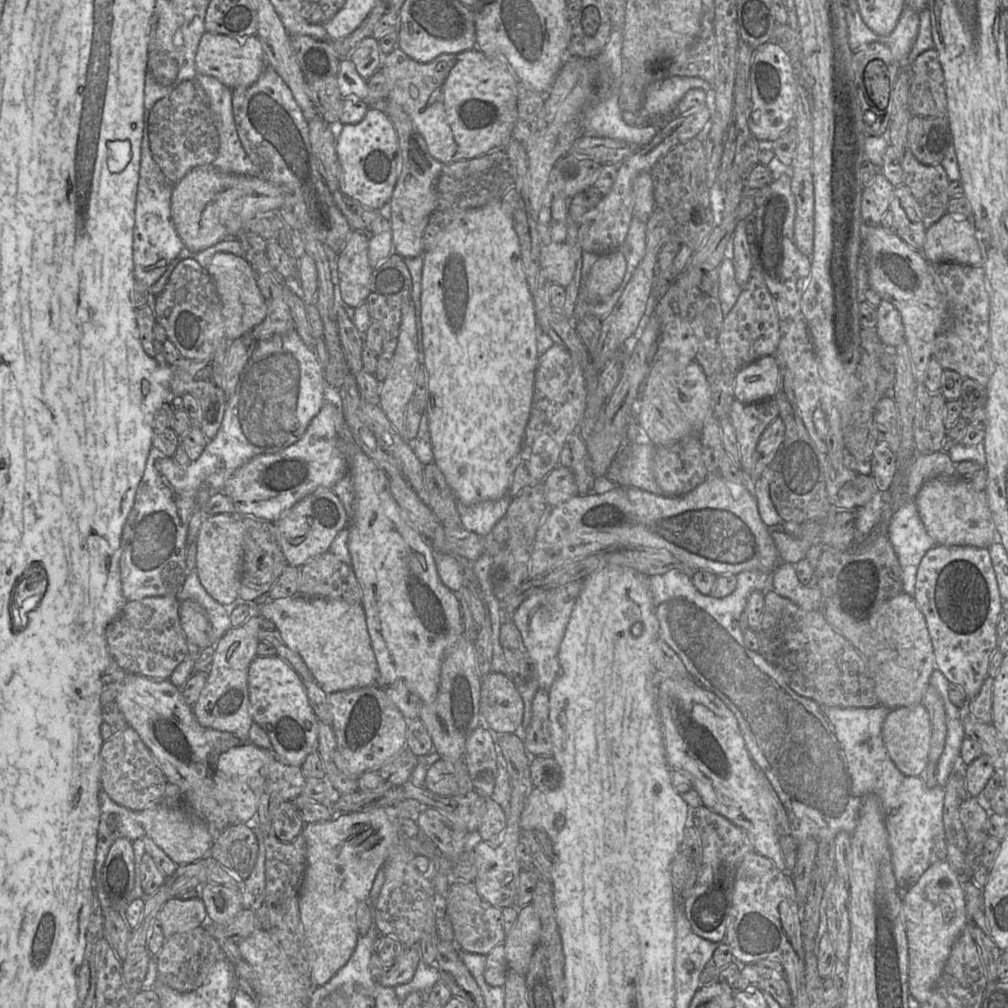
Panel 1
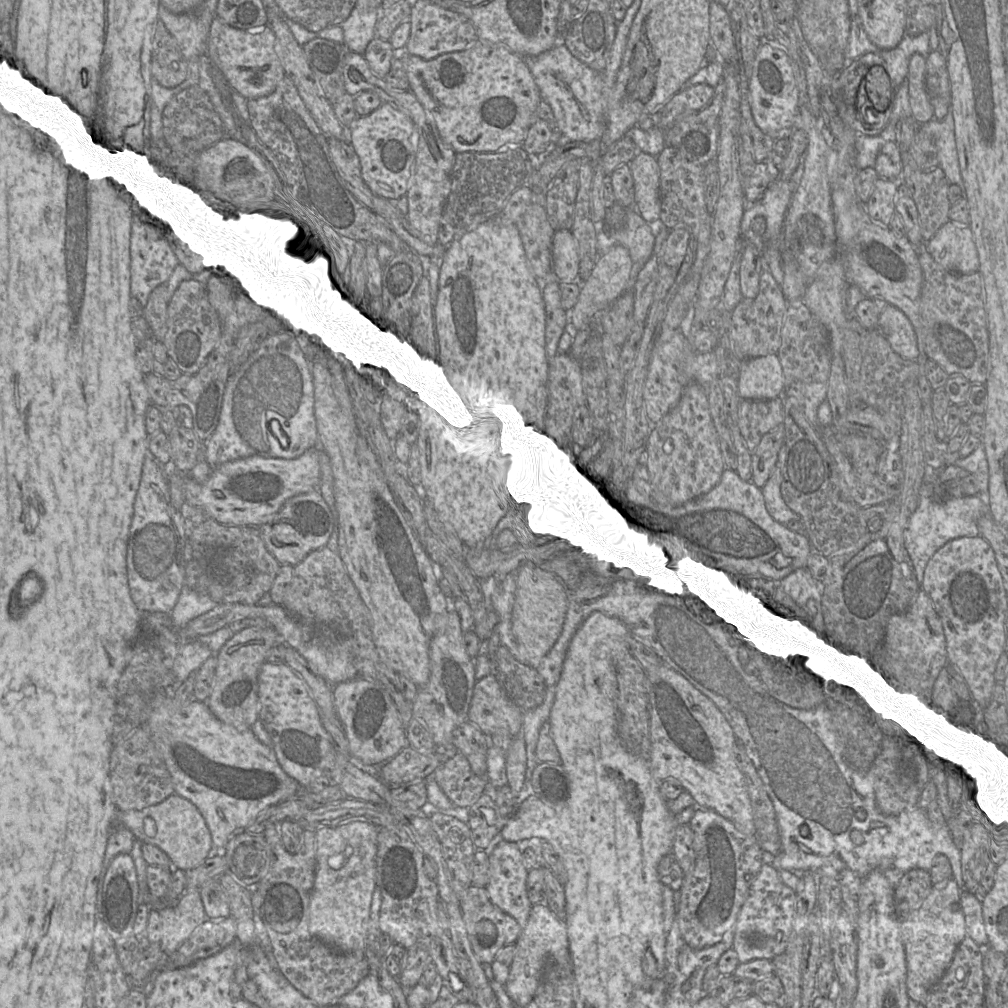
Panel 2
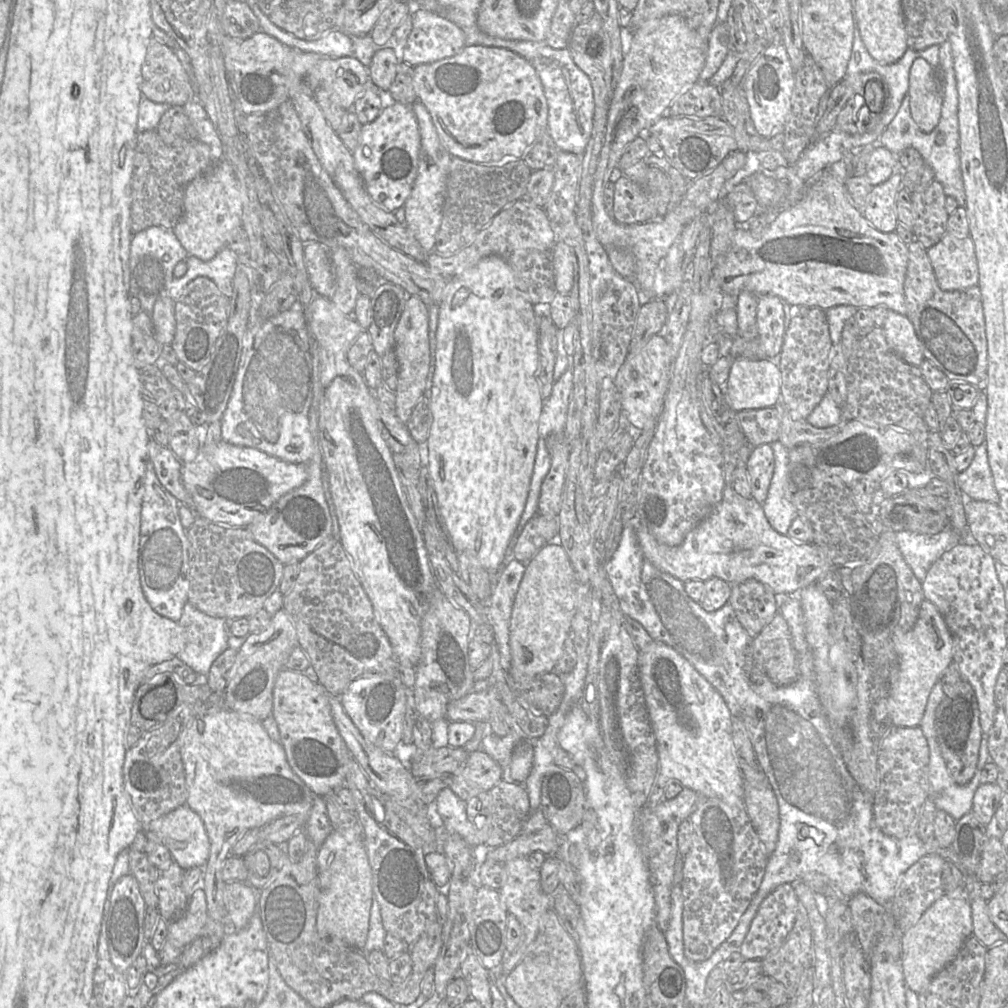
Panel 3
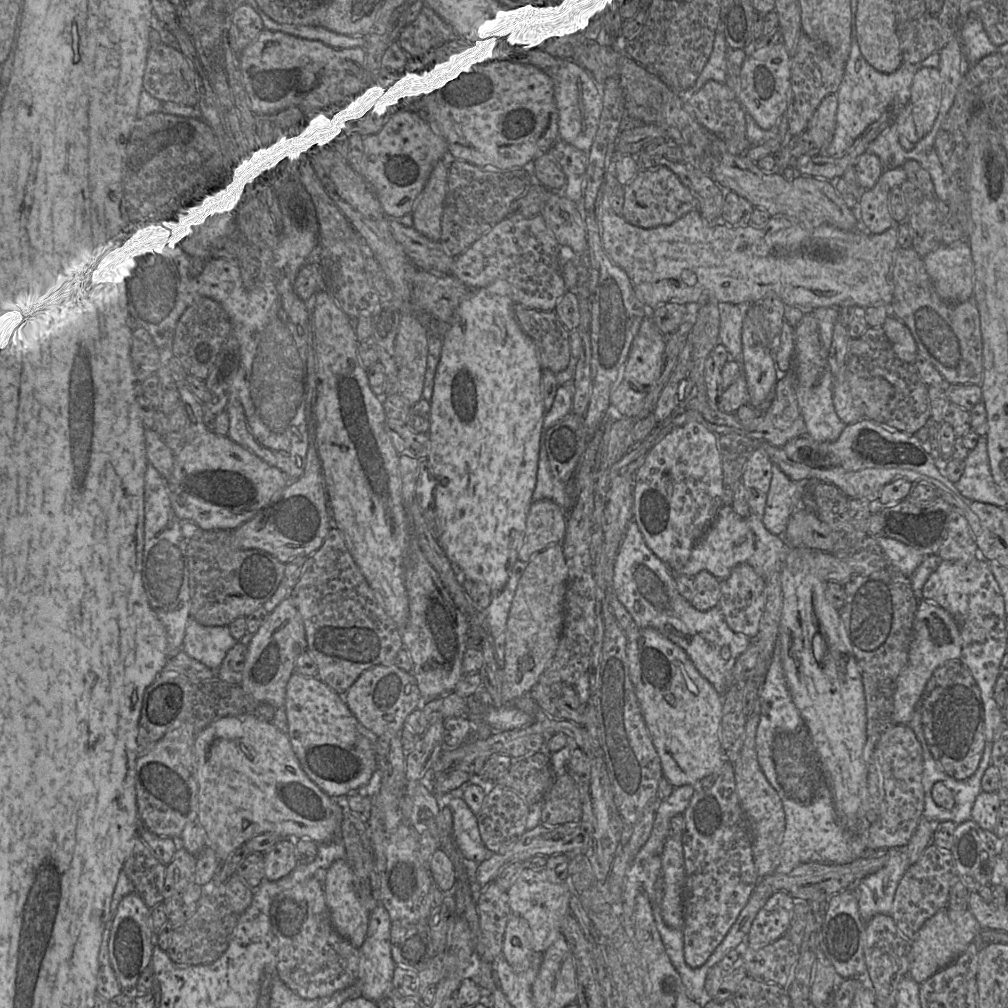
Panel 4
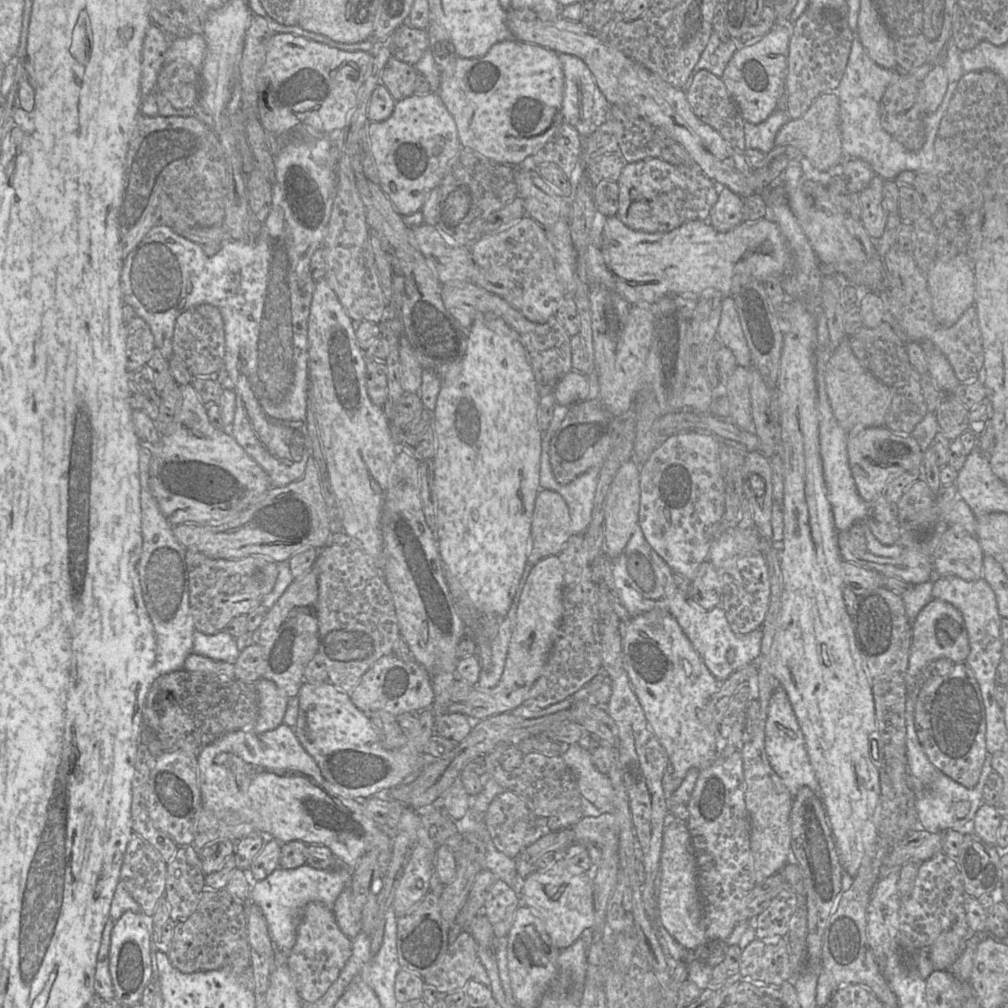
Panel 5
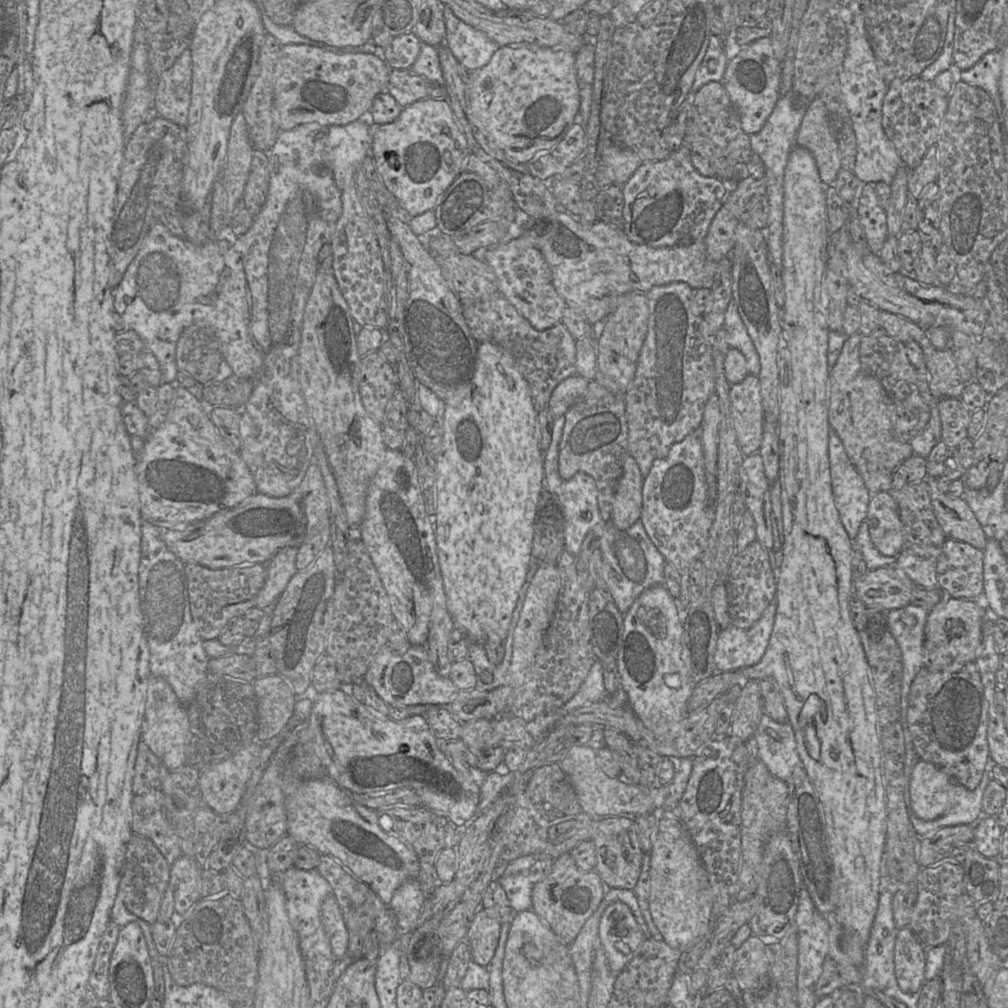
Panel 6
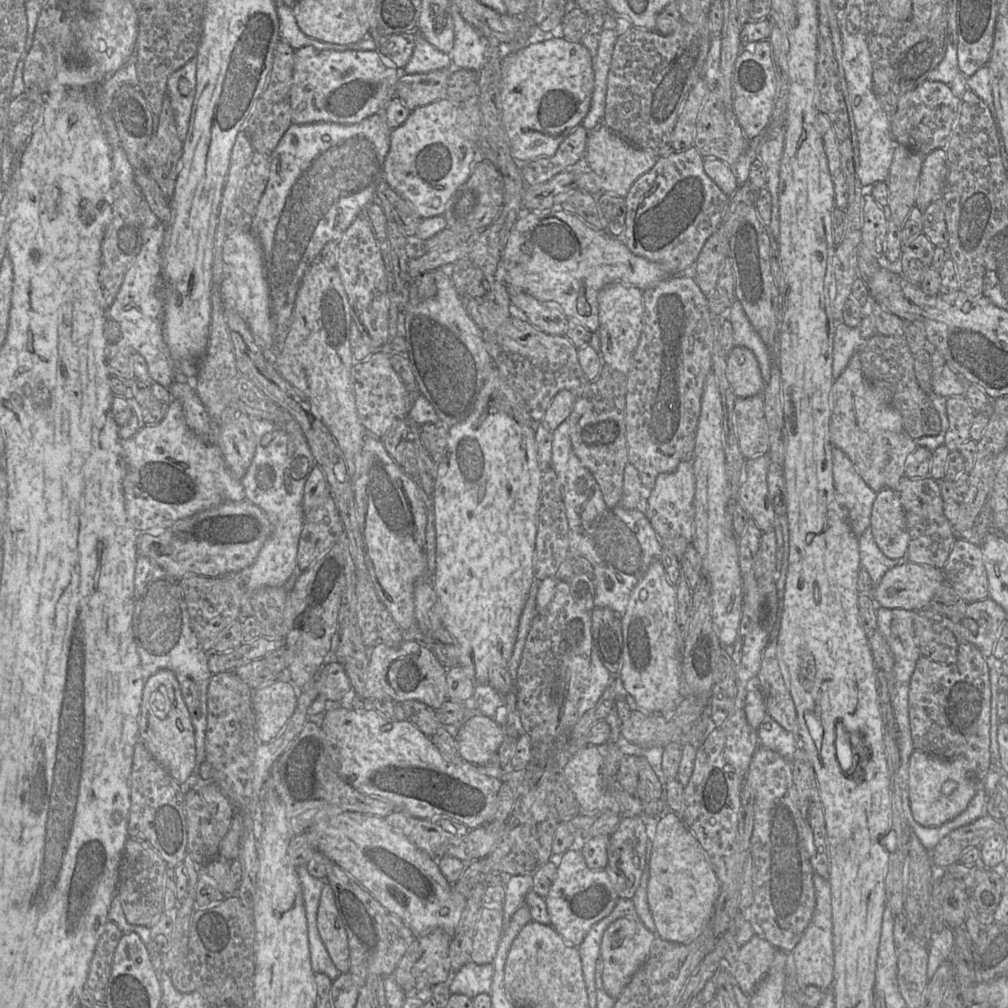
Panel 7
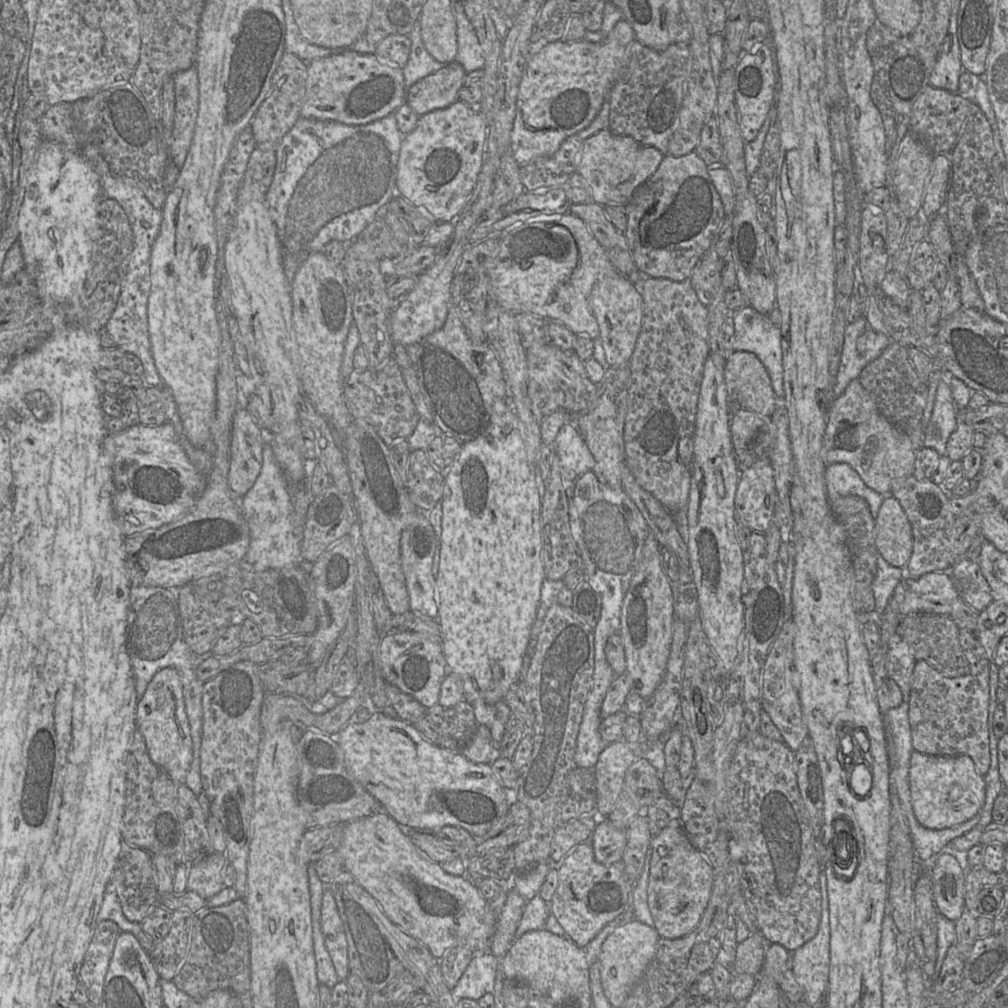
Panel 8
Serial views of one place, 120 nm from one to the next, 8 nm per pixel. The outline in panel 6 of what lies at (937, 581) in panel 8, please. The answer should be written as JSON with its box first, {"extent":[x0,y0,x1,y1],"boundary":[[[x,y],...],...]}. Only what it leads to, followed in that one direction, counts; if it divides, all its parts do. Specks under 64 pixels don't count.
{"extent":[853,567,915,611],"boundary":[[[896,567],[868,570],[853,581],[856,596],[867,608],[890,611],[911,603],[915,584]]]}

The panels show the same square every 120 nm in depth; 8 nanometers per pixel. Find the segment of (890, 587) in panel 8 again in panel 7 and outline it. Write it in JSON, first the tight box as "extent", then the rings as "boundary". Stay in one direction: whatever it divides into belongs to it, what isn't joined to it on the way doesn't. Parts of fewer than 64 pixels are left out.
{"extent":[858,527,907,587],"boundary":[[[868,527],[859,537],[858,546],[860,553],[860,565],[870,575],[873,587],[878,585],[883,575],[892,567],[901,565],[907,560],[907,554],[903,558],[890,559],[886,557],[877,546],[871,527]]]}

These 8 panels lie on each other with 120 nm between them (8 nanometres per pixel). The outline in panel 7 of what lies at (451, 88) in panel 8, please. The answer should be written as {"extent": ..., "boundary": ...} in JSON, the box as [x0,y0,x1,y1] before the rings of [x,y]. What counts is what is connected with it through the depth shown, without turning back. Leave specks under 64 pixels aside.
{"extent":[396,69,453,111],"boundary":[[[442,69],[420,74],[400,73],[396,96],[410,111],[442,99],[452,72],[453,69]]]}

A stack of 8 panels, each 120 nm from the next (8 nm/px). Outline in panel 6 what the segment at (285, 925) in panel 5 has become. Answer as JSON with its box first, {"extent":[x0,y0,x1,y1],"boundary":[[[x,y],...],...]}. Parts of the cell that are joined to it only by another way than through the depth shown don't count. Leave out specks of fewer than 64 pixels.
{"extent":[273,867,334,959],"boundary":[[[291,867],[282,874],[273,875],[278,878],[283,888],[286,897],[287,915],[297,933],[299,948],[304,959],[313,958],[318,955],[334,958],[321,919],[322,903],[332,893],[330,884],[316,870],[301,870]]]}

